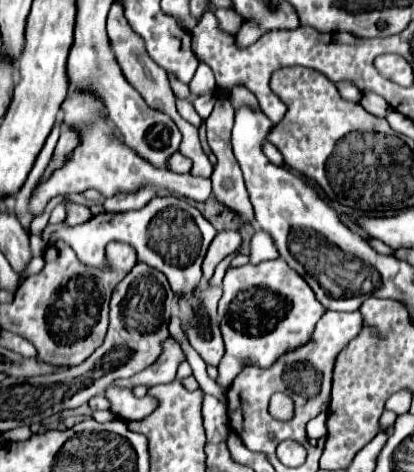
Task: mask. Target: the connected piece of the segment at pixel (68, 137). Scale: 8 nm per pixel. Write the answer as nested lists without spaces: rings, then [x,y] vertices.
[[[70,126],[70,128],[62,128],[58,146],[56,146],[56,150],[54,150],[54,154],[52,154],[52,160],[50,160],[48,168],[46,168],[44,174],[40,176],[38,184],[42,184],[44,180],[48,180],[48,178],[54,174],[54,170],[62,168],[62,166],[66,164],[66,160],[70,158],[70,154],[80,146],[80,142],[82,142],[82,136],[80,136],[80,132],[78,132],[76,128],[72,128],[72,126]]]

